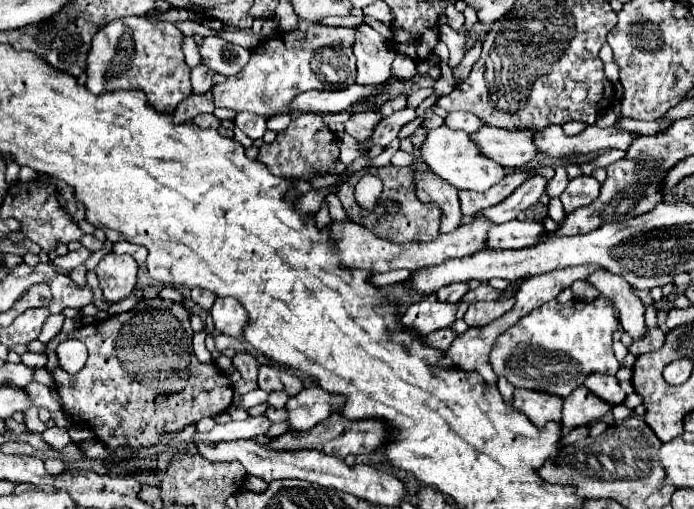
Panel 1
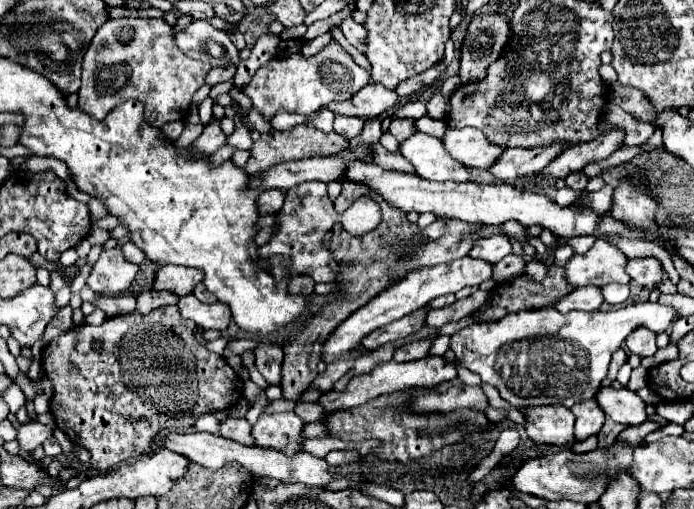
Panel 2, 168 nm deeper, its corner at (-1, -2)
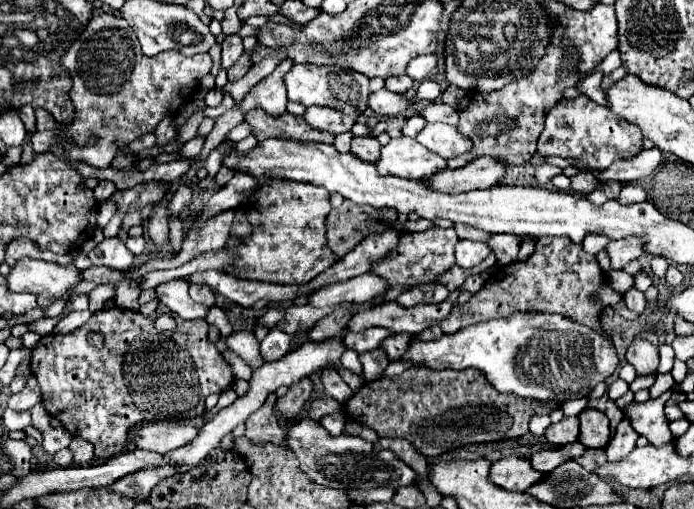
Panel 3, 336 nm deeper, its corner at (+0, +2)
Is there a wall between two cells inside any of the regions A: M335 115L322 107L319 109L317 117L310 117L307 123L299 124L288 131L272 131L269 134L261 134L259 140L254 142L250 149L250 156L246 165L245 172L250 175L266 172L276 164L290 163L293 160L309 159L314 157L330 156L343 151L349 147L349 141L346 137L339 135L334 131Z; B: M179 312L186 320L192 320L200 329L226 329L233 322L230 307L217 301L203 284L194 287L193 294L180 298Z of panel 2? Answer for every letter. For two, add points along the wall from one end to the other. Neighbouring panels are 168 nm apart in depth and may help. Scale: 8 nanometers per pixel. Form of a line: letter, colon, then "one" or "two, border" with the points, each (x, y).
A: two, border (307, 123), (311, 123), (326, 132), (333, 131)
B: two, border (192, 295), (195, 295), (204, 302), (217, 301)

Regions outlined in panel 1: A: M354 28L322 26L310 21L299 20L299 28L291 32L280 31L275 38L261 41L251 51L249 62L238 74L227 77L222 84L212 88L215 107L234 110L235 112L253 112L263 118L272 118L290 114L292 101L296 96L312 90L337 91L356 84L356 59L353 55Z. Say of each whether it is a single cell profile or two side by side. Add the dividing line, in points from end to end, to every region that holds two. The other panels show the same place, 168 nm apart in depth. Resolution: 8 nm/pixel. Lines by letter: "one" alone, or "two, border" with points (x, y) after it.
A: one

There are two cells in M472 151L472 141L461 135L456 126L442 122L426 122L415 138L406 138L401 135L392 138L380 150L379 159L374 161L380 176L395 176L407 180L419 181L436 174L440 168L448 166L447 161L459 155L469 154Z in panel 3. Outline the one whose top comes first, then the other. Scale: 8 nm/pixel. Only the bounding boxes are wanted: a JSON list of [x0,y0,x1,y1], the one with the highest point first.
[[414,122,472,161],[374,135,448,181]]

